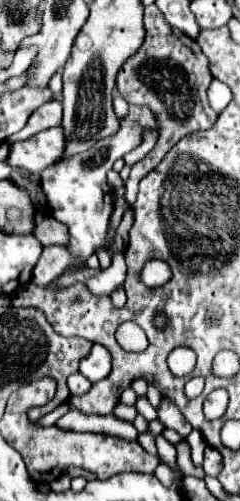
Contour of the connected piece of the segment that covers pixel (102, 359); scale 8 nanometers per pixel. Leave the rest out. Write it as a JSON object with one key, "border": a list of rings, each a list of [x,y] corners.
{"border":[[[98,343],[92,347],[92,351],[88,353],[88,357],[84,357],[80,361],[80,373],[84,377],[88,377],[92,383],[104,379],[110,373],[110,367],[112,367],[110,353],[108,353],[106,347],[102,347]]]}

